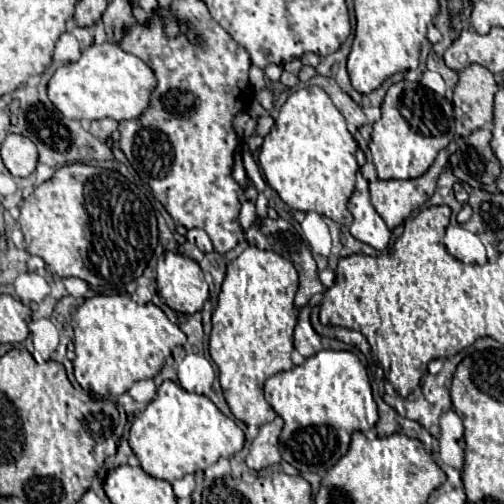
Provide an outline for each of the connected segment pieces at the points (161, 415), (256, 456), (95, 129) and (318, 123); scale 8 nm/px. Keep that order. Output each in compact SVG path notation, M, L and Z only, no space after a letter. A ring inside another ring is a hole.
M164 381L156 399L134 419L128 441L148 475L172 483L198 469L208 469L220 457L232 457L242 451L244 433L208 397L188 393L174 381Z
M276 417L274 421L260 427L258 437L252 441L250 453L246 457L246 465L254 471L260 471L264 467L280 463L280 451L278 451L278 437L284 427L284 421Z
M102 119L102 121L92 121L90 125L90 133L94 137L98 137L102 143L108 141L108 137L112 135L112 131L116 129L116 121L114 119Z
M320 87L296 89L280 109L274 127L260 147L260 167L268 185L280 199L300 211L314 211L346 227L352 225L348 199L354 191L358 143L346 127L346 119Z

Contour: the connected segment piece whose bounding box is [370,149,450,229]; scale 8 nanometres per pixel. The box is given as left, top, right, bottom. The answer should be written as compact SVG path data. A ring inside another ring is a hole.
M442 149L434 161L434 165L418 179L408 181L372 181L370 183L370 195L372 205L378 211L378 215L384 219L388 229L398 227L416 211L422 207L434 193L436 181L440 173L448 165L450 151Z

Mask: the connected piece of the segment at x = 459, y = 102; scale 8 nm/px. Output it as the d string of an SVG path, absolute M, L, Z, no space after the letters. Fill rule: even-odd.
M472 65L472 67L466 67L464 71L460 71L460 81L454 89L454 111L466 129L474 131L474 129L480 129L482 125L492 123L492 119L494 119L494 95L498 89L500 87L498 87L494 75L486 67Z

